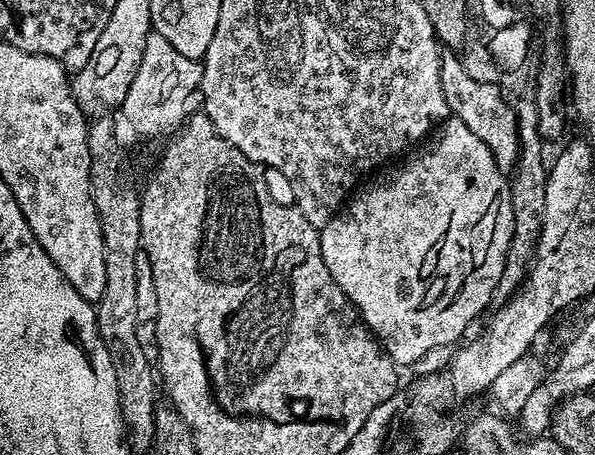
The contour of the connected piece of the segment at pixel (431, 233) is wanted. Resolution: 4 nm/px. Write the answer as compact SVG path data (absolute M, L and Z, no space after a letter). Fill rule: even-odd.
M452 117L446 119L421 149L418 155L410 154L405 157L410 159L397 161L402 163L394 162L378 170L368 180L369 184L366 182L352 192L351 198L333 216L333 220L319 231L323 261L331 277L357 308L358 315L385 348L386 355L397 365L417 363L424 355L448 343L456 344L456 339L477 315L489 307L494 287L503 273L503 261L514 227L508 180L495 165L491 149L487 149L487 145L483 145L483 141L479 141L463 121ZM479 215L481 223L473 227L473 235L468 234L471 223L475 223ZM465 239L469 241L473 271L469 271L469 279L457 287L459 293L453 293L447 289L447 263L453 253L463 247Z

